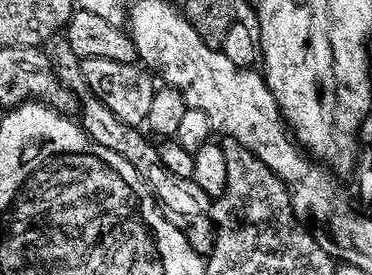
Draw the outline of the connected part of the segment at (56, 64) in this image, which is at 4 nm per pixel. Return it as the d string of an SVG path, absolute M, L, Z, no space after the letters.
M63 35L49 38L48 49L50 61L48 64L57 74L58 81L73 94L74 98L79 99L81 128L95 143L115 151L115 155L123 155L123 159L127 159L127 163L131 163L131 167L135 167L135 171L145 180L145 188L157 198L157 204L161 206L161 211L171 223L171 227L183 231L183 239L187 239L187 243L191 243L191 247L196 253L208 255L213 250L215 232L211 216L211 198L204 193L202 187L193 181L192 177L180 177L164 169L161 166L161 156L157 145L138 126L123 123L123 119L119 119L119 115L115 115L115 111L108 109L100 99L93 95L87 79L83 79L81 58L75 55L75 51L71 51L71 43L67 43L67 39Z

